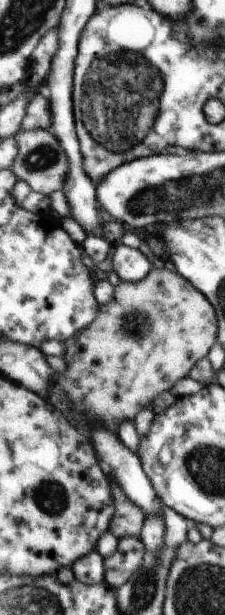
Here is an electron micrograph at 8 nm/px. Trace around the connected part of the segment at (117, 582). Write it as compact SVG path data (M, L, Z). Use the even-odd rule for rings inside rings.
M126 536L118 540L115 552L103 557L104 578L108 586L117 589L130 580L130 576L142 566L144 544L138 536Z

